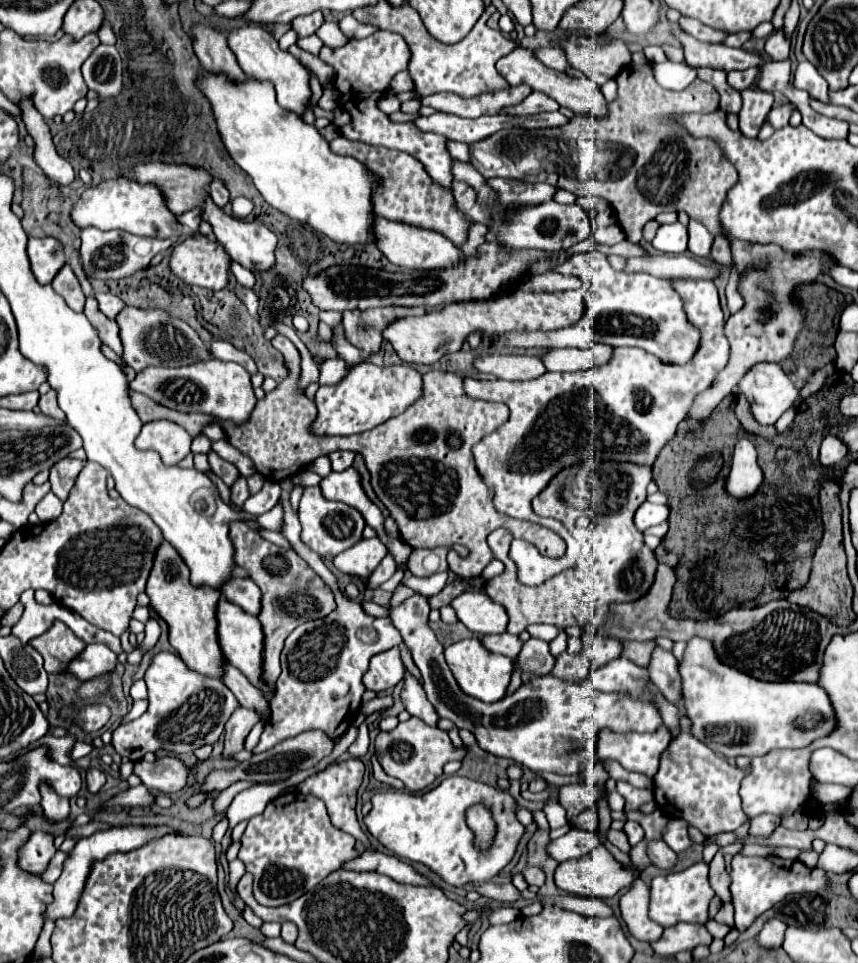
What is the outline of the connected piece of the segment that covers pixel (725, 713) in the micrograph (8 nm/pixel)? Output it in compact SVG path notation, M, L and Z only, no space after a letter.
M694 637L688 641L684 663L680 663L680 675L684 677L684 701L686 715L692 719L692 735L706 743L712 751L728 759L734 759L738 755L766 755L772 749L800 749L820 737L830 735L838 727L832 701L820 685L792 681L766 683L752 679L732 667L724 667L716 659L716 653L712 651L712 643L708 639Z

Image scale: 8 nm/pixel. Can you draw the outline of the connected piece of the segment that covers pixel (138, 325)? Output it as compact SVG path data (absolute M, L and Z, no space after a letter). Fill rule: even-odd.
M124 307L124 311L116 317L116 323L120 325L124 359L134 371L142 371L152 365L184 367L184 365L192 365L196 361L212 359L208 345L198 337L198 333L192 327L188 327L184 321L168 317L164 311Z

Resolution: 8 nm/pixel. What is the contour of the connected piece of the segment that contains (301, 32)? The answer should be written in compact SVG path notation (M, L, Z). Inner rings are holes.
M316 11L316 13L310 13L310 15L296 17L292 21L292 29L296 31L298 39L302 39L302 37L308 37L308 35L314 35L322 23L324 23L324 17L322 17L320 11Z

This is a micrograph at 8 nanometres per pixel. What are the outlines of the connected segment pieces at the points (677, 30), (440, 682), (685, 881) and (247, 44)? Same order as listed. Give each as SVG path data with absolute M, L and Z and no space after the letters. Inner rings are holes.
M670 23L670 31L682 43L686 51L686 63L692 67L734 71L734 69L748 69L762 65L762 59L756 53L748 53L744 49L732 49L722 43L704 43L686 33L678 23Z
M416 593L400 607L394 607L390 617L400 629L404 643L412 651L414 663L422 673L424 691L436 713L454 721L458 729L472 731L478 739L478 745L496 757L514 759L516 763L540 773L550 771L558 775L574 775L580 771L584 757L594 757L598 753L596 737L602 727L624 733L654 731L662 723L654 705L640 703L624 695L600 693L590 685L588 679L582 683L566 683L552 675L542 675L524 683L514 695L502 701L478 701L458 687L444 659L444 647L436 641L434 631L428 627L428 613L428 597Z
M696 863L686 871L658 875L650 883L650 915L662 927L672 927L676 923L706 923L708 921L708 903L714 897L714 891L708 883L708 865Z
M242 25L234 33L228 35L228 45L234 51L240 67L250 79L258 81L270 81L276 89L278 95L278 105L286 111L296 113L302 117L308 109L308 103L312 99L312 89L310 89L310 71L300 65L296 57L292 57L288 51L282 51L278 47L278 41L264 29L254 27L254 25Z

